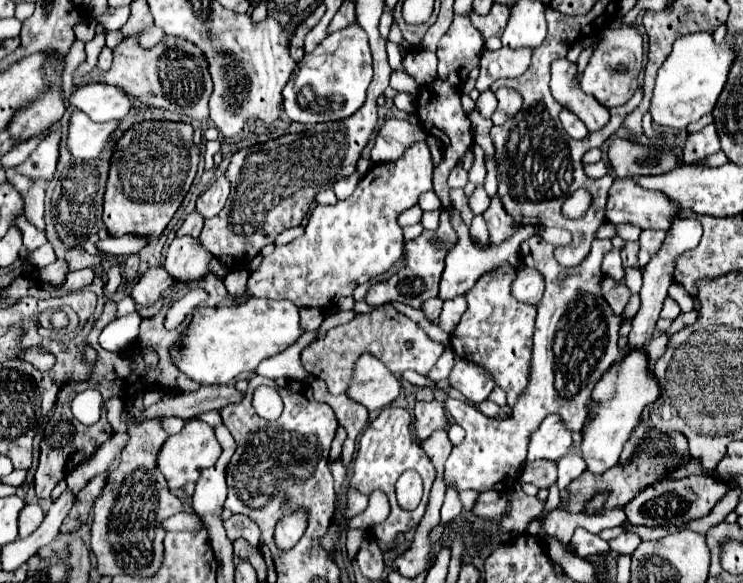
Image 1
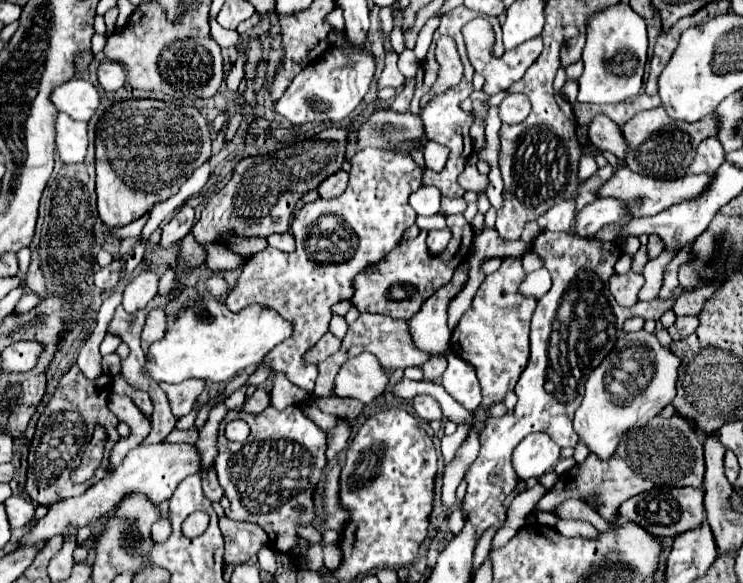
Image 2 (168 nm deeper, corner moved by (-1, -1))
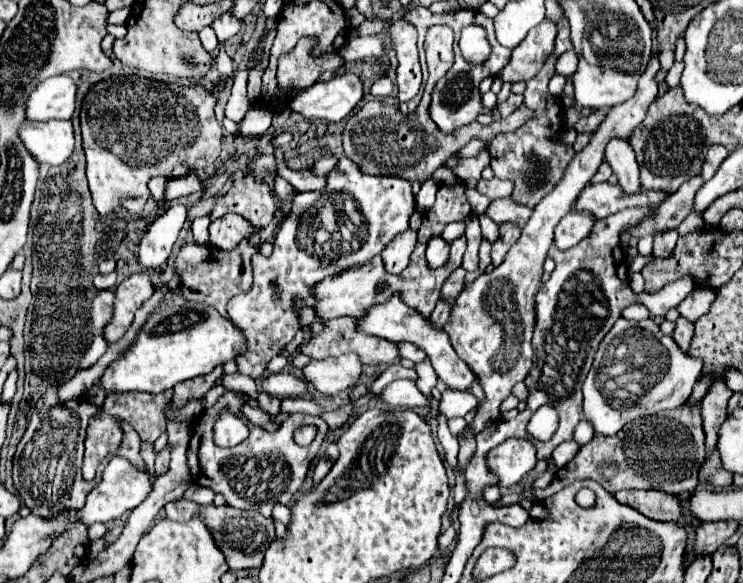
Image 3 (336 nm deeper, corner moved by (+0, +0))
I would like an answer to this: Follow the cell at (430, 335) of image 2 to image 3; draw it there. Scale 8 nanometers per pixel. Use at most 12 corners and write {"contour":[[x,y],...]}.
{"contour":[[398,297],[368,307],[356,331],[424,349],[438,379],[468,391],[474,373]]}

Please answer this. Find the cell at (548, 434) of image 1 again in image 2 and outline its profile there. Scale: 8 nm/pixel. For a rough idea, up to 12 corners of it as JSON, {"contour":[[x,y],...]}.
{"contour":[[543,432],[513,452],[521,480],[539,478],[559,462],[561,448]]}

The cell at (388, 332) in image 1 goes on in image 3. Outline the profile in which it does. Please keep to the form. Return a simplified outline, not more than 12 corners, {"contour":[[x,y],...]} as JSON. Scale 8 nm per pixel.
{"contour":[[352,317],[324,323],[300,345],[312,359],[356,353],[362,365],[398,361],[386,339],[356,333]]}

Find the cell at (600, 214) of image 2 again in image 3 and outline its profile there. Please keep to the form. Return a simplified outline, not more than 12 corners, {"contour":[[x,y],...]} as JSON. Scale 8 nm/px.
{"contour":[[570,211],[556,227],[554,245],[570,249],[594,227],[588,213]]}

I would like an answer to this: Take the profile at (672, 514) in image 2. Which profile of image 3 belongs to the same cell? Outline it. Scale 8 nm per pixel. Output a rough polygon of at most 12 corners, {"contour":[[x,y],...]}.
{"contour":[[622,489],[614,497],[656,521],[678,521],[680,501],[664,491]]}

